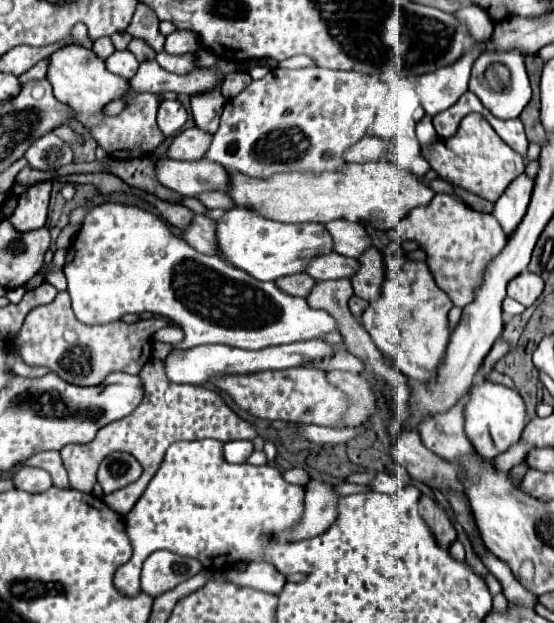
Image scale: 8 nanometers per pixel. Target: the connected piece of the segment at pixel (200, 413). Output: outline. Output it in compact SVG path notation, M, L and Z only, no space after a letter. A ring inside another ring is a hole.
M152 358L140 371L139 375L144 387L144 400L132 414L104 426L90 444L82 444L82 446L70 444L70 446L62 448L62 452L60 452L64 466L68 470L70 486L80 492L92 492L98 466L110 452L128 452L142 464L144 474L138 482L106 496L106 504L110 504L110 508L122 516L126 512L130 512L134 508L134 504L138 502L138 498L142 496L148 482L158 472L162 458L170 444L174 444L178 440L202 440L202 438L214 438L220 442L254 440L256 438L254 426L244 422L242 418L238 418L216 392L202 388L202 386L172 384L165 375L163 365L163 361Z

